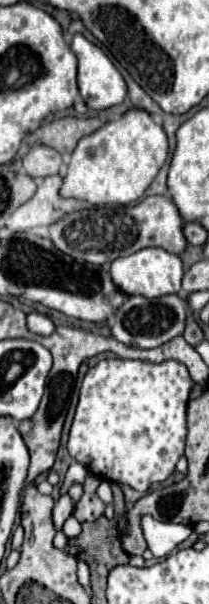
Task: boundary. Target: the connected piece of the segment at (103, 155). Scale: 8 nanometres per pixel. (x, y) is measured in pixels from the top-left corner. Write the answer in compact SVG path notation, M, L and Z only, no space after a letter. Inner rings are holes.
M133 109L119 121L109 121L95 133L83 137L71 153L69 169L63 179L61 197L73 197L91 205L129 205L135 203L151 185L167 159L167 135L151 115Z

